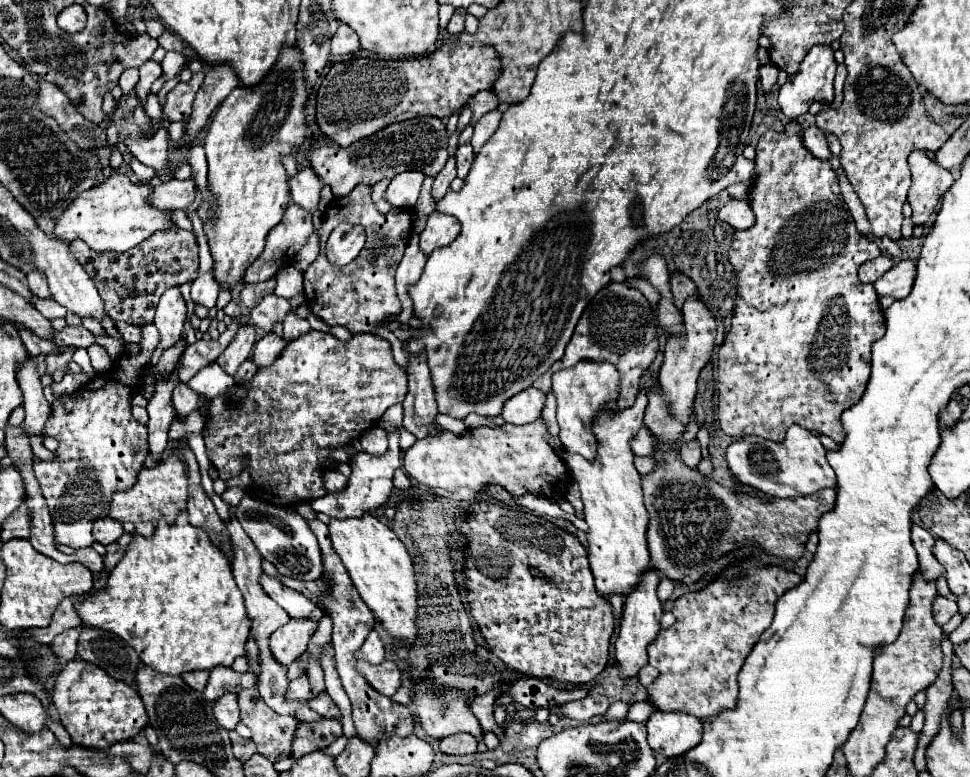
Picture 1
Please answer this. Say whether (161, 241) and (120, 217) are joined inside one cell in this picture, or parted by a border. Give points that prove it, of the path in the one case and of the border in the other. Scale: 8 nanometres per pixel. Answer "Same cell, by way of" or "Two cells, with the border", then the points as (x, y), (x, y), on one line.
Two cells, with the border (69, 243), (72, 240), (80, 239), (92, 250), (97, 250), (98, 252), (127, 252), (152, 234), (171, 231), (171, 229), (177, 227)

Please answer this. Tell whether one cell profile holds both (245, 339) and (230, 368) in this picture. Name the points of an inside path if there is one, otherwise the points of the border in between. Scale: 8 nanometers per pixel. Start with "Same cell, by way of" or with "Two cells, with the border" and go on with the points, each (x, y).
Same cell, by way of (234, 352)

